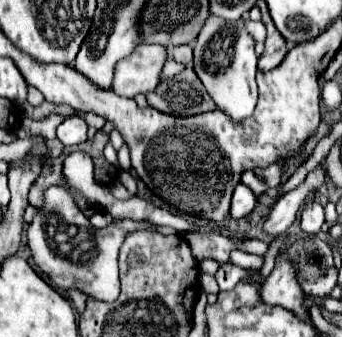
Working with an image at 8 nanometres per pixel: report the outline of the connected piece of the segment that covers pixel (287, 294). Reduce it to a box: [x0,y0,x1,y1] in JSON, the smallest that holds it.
[259,257,307,319]

